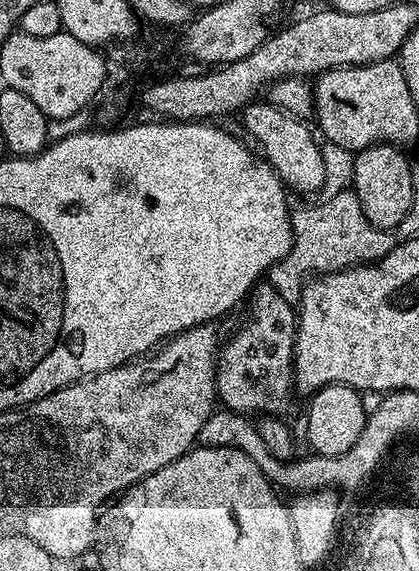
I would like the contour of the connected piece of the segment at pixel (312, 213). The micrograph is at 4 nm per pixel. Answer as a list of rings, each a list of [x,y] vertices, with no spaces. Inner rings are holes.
[[[352,190],[337,192],[330,200],[314,208],[294,207],[289,221],[293,227],[293,245],[286,256],[282,256],[269,269],[267,282],[275,291],[283,294],[288,304],[294,306],[301,303],[301,289],[306,278],[326,272],[344,272],[358,262],[381,260],[399,243],[392,231],[376,228],[367,222],[359,206],[359,198]]]

